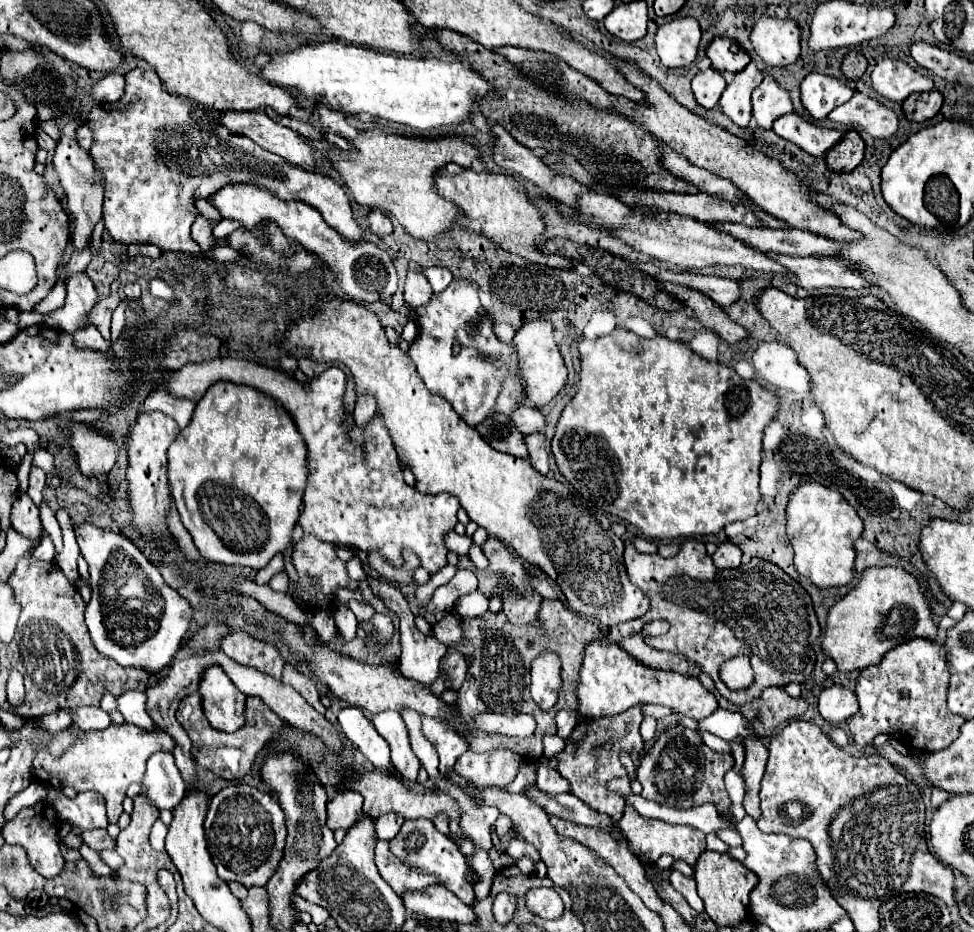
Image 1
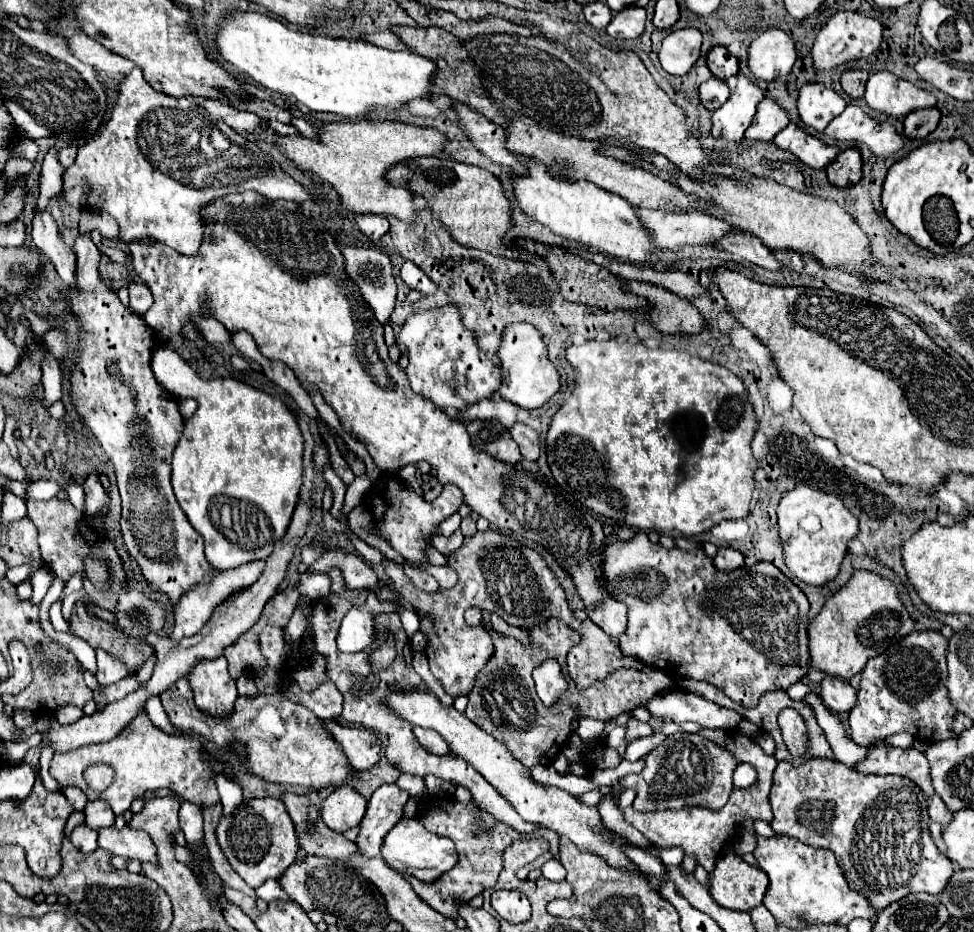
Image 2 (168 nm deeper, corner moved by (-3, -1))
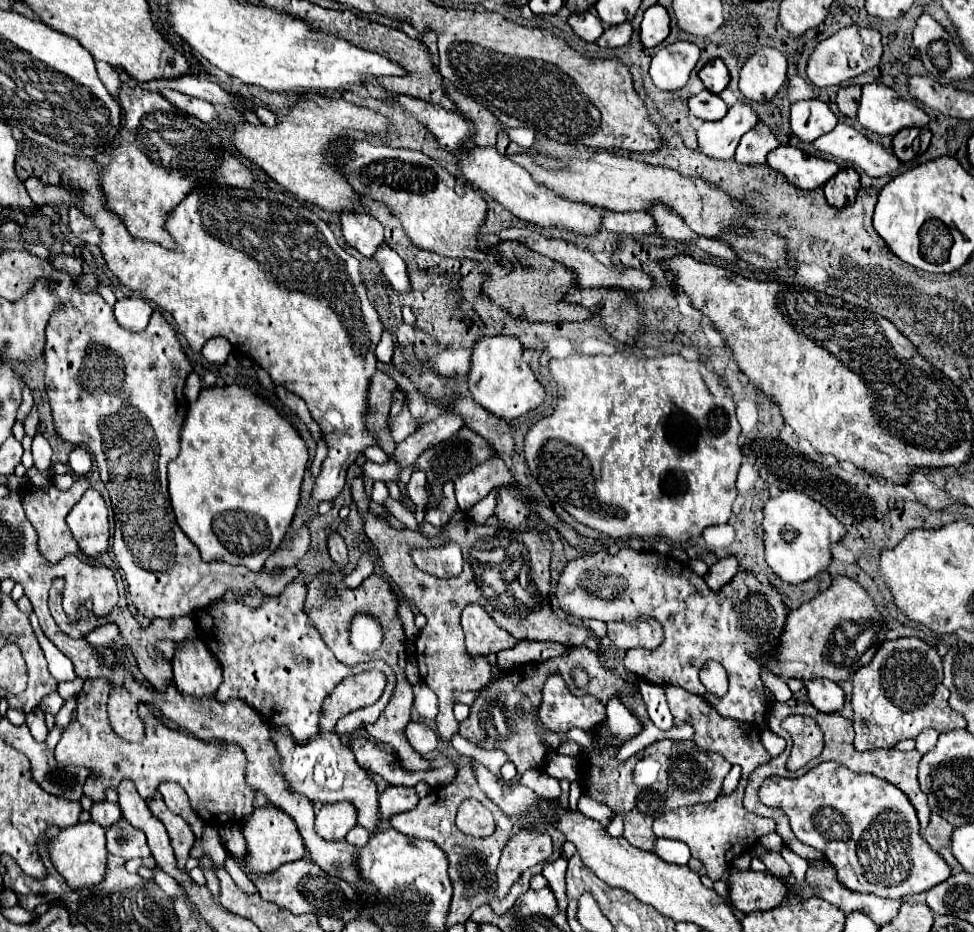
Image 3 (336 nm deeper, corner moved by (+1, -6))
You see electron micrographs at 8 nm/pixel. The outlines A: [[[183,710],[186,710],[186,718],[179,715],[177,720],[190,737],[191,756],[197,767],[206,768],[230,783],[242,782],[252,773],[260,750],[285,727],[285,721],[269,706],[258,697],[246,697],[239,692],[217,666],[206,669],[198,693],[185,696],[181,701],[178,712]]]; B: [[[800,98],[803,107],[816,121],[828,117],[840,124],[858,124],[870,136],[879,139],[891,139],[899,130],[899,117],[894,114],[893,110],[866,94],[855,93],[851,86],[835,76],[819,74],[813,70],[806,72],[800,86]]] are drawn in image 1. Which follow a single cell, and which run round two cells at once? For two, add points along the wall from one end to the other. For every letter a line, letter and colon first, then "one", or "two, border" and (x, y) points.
A: two, border (198, 692), (206, 721), (212, 727), (227, 732), (237, 730), (244, 723), (247, 697)
B: two, border (855, 93), (846, 101), (837, 105), (827, 116)

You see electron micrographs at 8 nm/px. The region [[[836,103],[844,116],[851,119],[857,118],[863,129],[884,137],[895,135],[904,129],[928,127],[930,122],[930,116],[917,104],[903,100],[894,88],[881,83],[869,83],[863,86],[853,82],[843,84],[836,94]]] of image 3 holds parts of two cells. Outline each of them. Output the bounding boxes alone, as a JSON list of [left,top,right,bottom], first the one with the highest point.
[[836,82,862,119],[857,83,930,136]]

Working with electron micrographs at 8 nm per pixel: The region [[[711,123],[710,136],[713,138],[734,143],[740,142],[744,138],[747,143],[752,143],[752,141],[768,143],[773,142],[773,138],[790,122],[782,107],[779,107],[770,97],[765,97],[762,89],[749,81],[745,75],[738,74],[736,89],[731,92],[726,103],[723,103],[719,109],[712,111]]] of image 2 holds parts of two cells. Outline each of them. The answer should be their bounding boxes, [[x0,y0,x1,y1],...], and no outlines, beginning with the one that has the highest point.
[[710,74,764,143],[744,97,789,143]]

